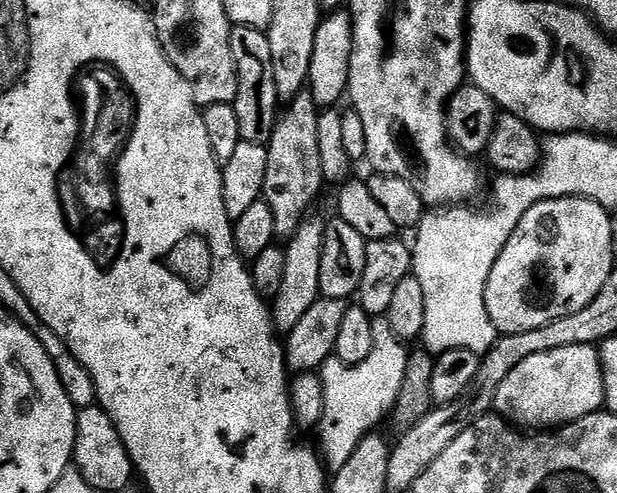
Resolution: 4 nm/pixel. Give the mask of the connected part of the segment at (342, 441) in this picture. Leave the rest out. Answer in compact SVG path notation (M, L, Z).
M373 317L374 352L362 360L362 364L345 366L342 360L334 356L324 361L318 373L322 380L322 388L326 392L326 409L322 412L322 420L318 427L320 434L319 453L329 471L335 472L354 456L354 448L362 444L367 434L377 429L376 421L385 414L391 415L392 408L398 400L398 392L402 388L402 376L406 372L406 360L409 351L405 343L394 336L388 329L383 317Z

